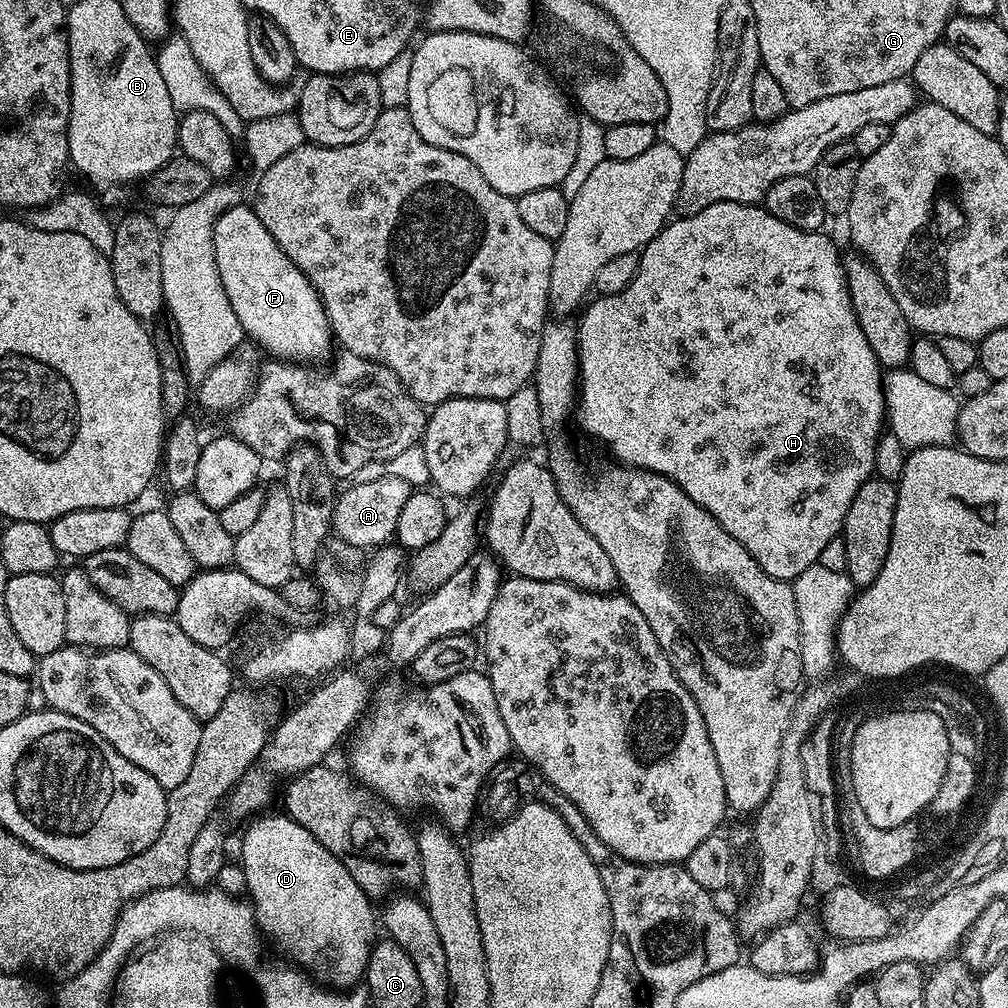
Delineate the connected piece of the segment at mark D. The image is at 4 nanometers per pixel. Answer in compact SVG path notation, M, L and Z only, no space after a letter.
M260 814L247 821L248 829L240 840L238 862L244 868L248 890L247 899L256 913L259 929L276 942L284 952L293 956L311 979L332 990L351 989L359 978L365 975L368 966L368 955L377 939L378 912L372 909L373 901L364 893L362 886L350 878L350 870L306 830L298 826L286 814L268 816Z

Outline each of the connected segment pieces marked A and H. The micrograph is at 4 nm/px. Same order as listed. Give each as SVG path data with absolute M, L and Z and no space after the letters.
M377 474L373 480L364 480L345 492L343 489L332 506L332 532L335 539L357 550L375 550L389 543L396 535L398 514L413 491L413 485L407 484L402 478L383 474Z
M714 202L702 210L684 214L681 217L681 220L673 219L665 224L663 230L642 249L639 253L638 274L634 274L634 278L630 282L630 286L626 286L626 290L622 290L618 294L600 296L592 305L589 303L583 309L583 312L585 311L584 317L581 318L580 324L578 323L576 328L576 353L580 356L578 375L580 424L590 435L597 436L620 459L617 461L621 465L629 468L645 468L647 472L657 472L660 476L674 481L687 496L692 498L694 502L698 502L698 506L702 506L702 510L706 510L719 522L722 530L726 530L726 534L738 538L738 542L742 542L742 546L746 546L746 550L752 555L754 562L758 562L758 566L762 566L762 570L766 574L770 574L770 578L793 582L807 567L819 561L822 549L826 547L826 542L830 542L830 538L841 535L846 510L850 510L850 502L854 502L854 494L858 494L858 490L876 471L874 450L886 428L882 365L878 362L874 350L870 350L870 342L866 342L866 334L862 334L862 326L858 326L858 318L854 314L854 306L850 302L848 279L844 277L842 252L836 249L836 244L830 237L824 236L823 231L798 230L794 226L782 222L782 218L774 218L774 214L767 212L763 206L739 204L738 202Z

